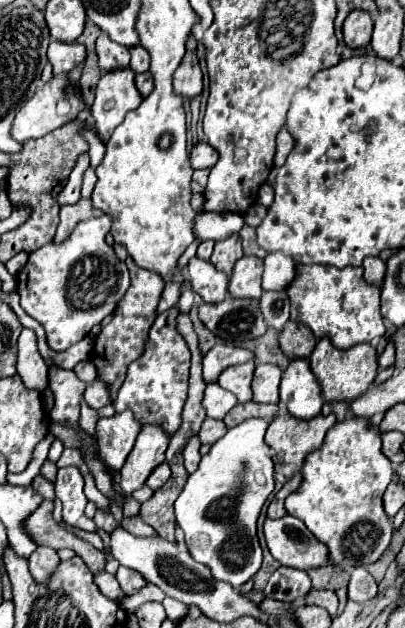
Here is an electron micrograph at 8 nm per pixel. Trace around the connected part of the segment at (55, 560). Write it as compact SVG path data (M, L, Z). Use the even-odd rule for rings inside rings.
M38 546L38 548L30 554L28 564L30 564L30 574L32 574L32 578L34 578L38 584L48 584L50 578L54 576L54 572L58 570L60 558L58 558L58 552L56 552L56 550L46 548L46 546Z

